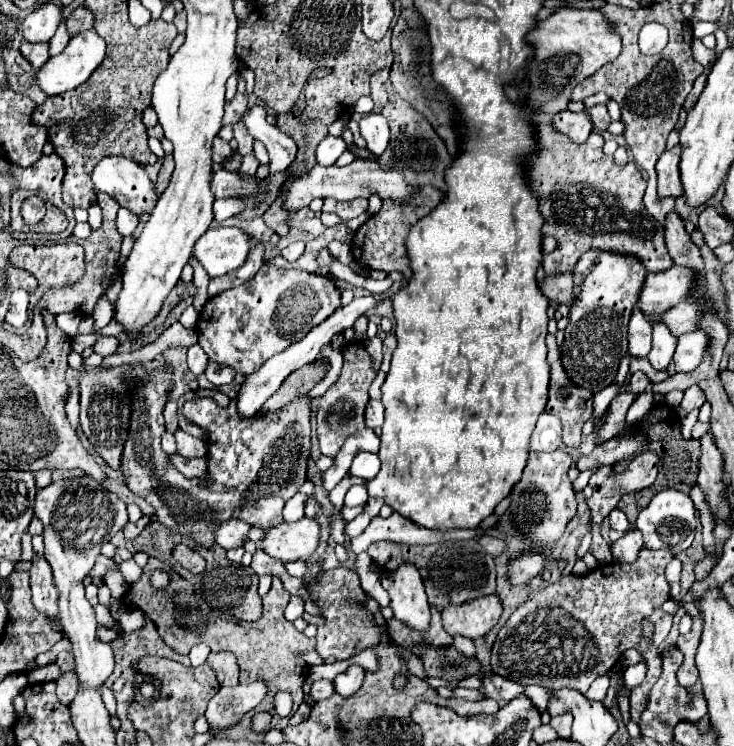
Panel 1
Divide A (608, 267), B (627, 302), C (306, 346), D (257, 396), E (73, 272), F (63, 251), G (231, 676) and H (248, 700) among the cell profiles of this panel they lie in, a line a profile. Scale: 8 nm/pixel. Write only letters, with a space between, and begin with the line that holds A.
A B
C D
E F
G
H

